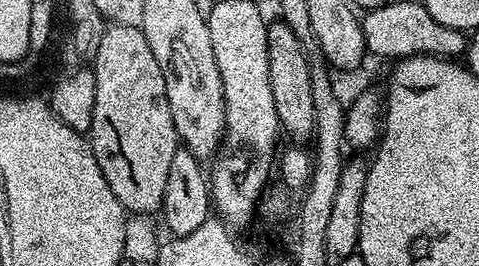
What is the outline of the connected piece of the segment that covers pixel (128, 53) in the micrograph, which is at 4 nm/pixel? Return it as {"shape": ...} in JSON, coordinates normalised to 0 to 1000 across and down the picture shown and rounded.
{"shape":[[[230,94],[190,259],[198,286],[198,421],[182,530],[248,767],[271,808],[317,808],[336,786],[357,586],[374,560],[330,229],[288,102]]]}

